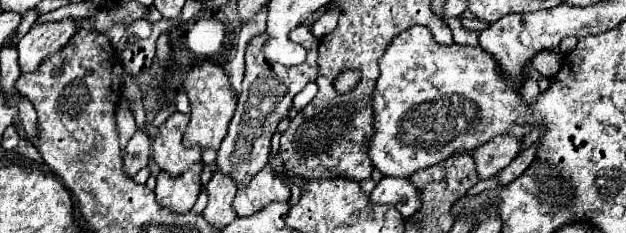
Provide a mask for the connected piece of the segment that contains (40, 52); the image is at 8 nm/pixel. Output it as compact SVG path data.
M67 17L57 23L35 23L17 45L21 71L35 71L45 57L59 51L77 33L75 21L75 17Z

